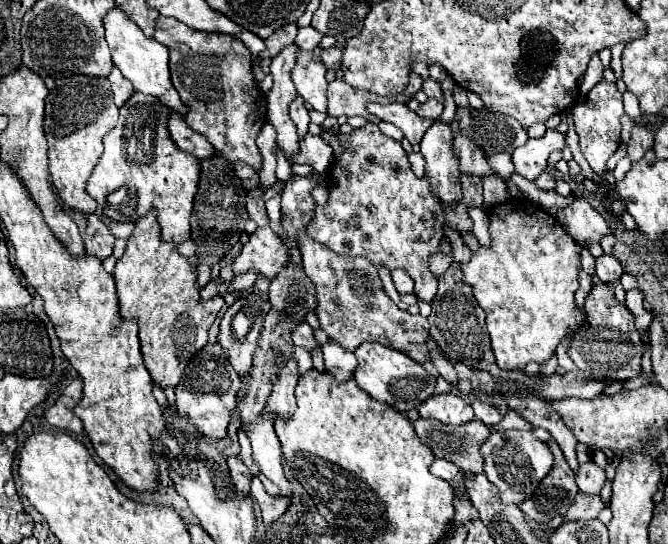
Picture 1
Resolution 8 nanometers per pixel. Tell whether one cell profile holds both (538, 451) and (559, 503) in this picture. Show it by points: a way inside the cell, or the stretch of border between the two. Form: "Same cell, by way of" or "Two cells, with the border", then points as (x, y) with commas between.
Two cells, with the border (518, 506), (536, 492), (543, 477), (552, 469), (554, 457), (547, 443)

